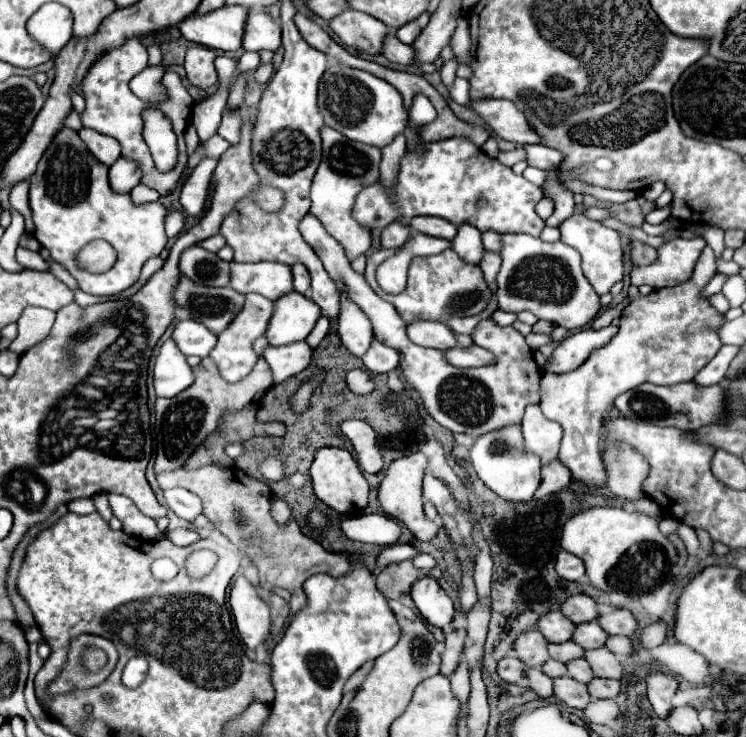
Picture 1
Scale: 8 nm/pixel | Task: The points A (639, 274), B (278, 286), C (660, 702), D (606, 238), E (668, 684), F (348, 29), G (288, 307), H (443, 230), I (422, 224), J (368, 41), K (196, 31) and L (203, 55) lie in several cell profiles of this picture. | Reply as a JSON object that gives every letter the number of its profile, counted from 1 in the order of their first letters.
{"A":1,"B":2,"C":3,"D":4,"E":3,"F":5,"G":6,"H":7,"I":7,"J":5,"K":8,"L":9}

